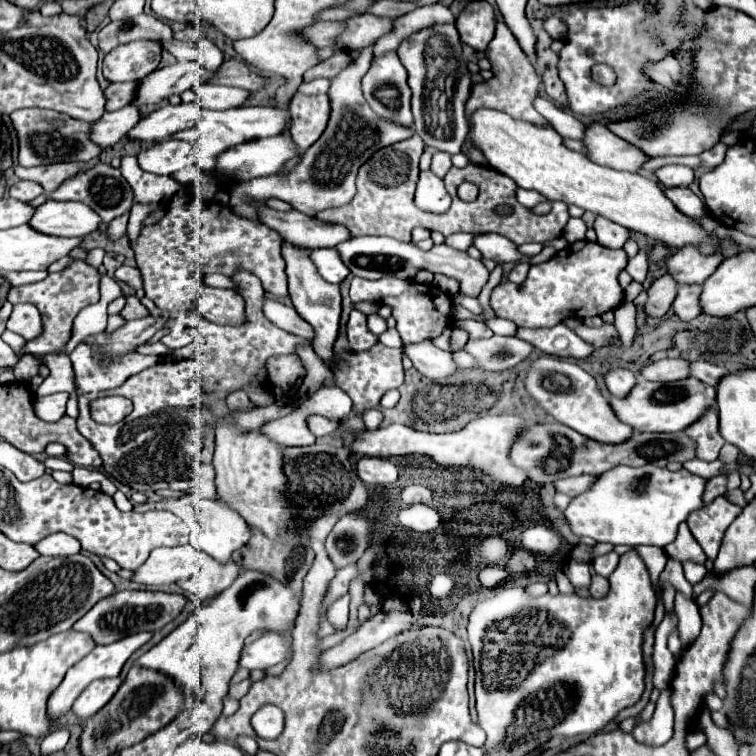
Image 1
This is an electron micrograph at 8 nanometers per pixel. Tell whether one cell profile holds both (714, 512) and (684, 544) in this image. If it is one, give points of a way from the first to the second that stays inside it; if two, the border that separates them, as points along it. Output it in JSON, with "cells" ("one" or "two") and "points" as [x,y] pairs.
{"cells":"two","points":[[686,522],[689,526],[689,531],[691,531],[697,543],[703,548],[704,554],[707,555],[707,559]]}

